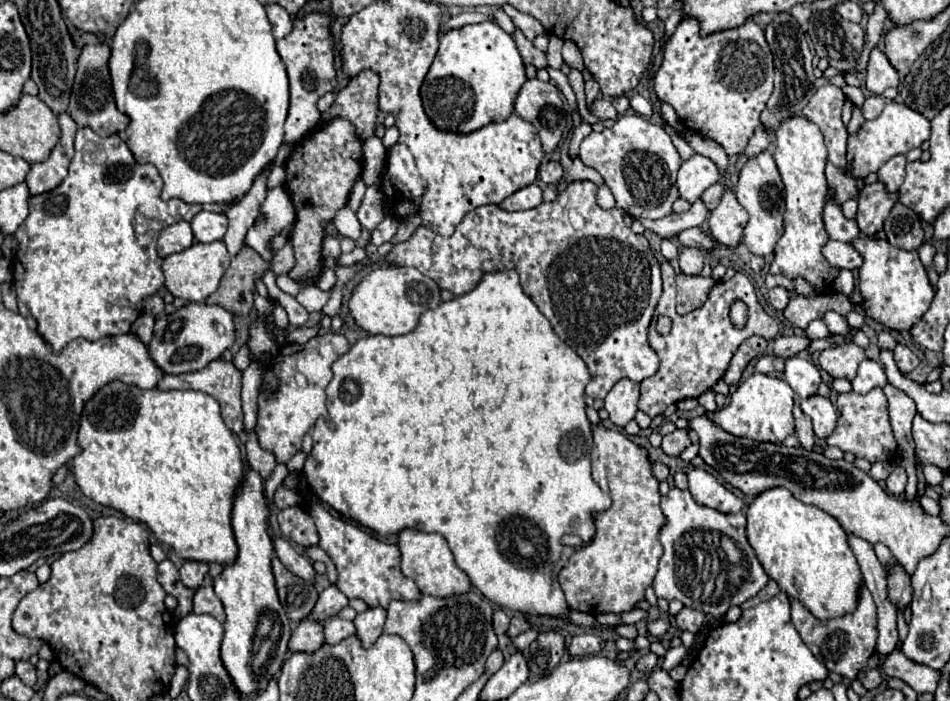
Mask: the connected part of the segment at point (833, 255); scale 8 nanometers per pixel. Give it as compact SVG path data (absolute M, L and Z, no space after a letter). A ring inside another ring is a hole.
M828 241L822 249L826 261L838 269L860 269L860 265L864 263L864 259L860 257L860 253L856 253L856 249L852 249L850 243L842 243L842 241Z

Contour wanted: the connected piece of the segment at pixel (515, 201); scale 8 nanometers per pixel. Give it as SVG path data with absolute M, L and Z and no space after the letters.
M532 183L528 187L512 193L508 199L504 199L500 203L500 207L506 211L524 211L524 209L536 209L542 201L544 201L542 189L536 183Z

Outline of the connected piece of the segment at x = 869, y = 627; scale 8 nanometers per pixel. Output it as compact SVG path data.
M862 587L860 591L860 601L854 613L836 617L836 619L828 619L828 621L820 621L816 619L800 601L790 599L792 603L792 623L796 627L796 631L800 633L802 641L806 643L806 647L816 655L816 659L820 659L822 663L826 663L826 667L842 677L848 679L856 679L858 673L866 667L866 661L870 659L870 655L876 649L876 605L872 595L868 593L866 587Z

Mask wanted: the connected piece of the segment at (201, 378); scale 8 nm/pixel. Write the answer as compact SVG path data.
M214 359L208 367L194 371L194 373L186 373L186 375L164 375L160 379L158 389L160 391L172 391L172 389L192 389L192 391L204 391L208 395L212 395L224 413L224 423L232 433L240 433L244 431L244 423L242 423L242 403L240 403L240 379L242 379L242 371L238 371L234 367L232 361L224 361Z

